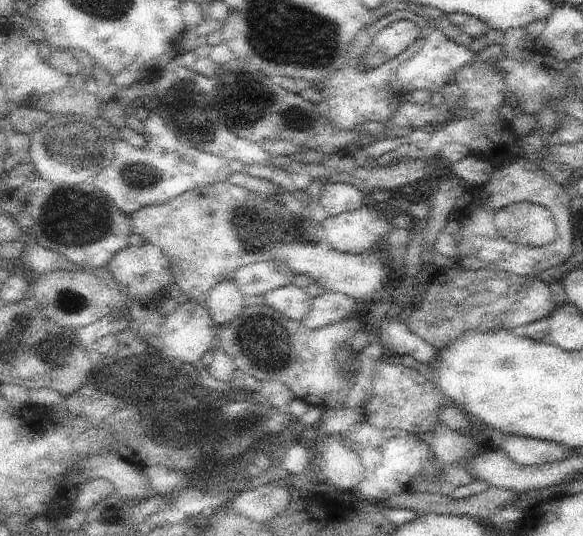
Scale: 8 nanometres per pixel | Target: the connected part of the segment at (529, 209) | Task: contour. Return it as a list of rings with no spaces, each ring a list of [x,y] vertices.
[[[513,199],[495,215],[498,231],[508,240],[523,246],[547,246],[556,241],[559,231],[550,210],[541,204]]]

